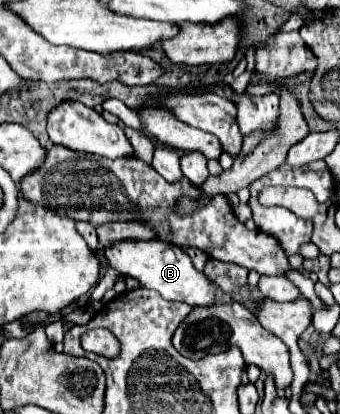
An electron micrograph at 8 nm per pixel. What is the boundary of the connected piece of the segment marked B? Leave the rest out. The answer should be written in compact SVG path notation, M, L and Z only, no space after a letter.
M159 238L153 240L121 240L103 250L107 264L121 272L123 276L137 278L143 288L157 290L167 300L179 300L189 306L211 306L215 302L213 288L209 286L209 278L193 268L187 254L173 246L171 242L163 242Z

